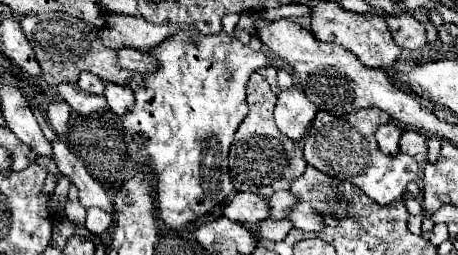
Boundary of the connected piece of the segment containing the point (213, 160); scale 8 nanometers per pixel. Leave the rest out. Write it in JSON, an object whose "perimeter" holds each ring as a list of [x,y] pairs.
{"perimeter":[[[182,30],[180,34],[174,34],[174,38],[162,42],[158,50],[150,50],[150,54],[154,54],[154,58],[162,62],[162,70],[158,70],[158,74],[152,74],[150,78],[144,78],[144,88],[130,84],[136,96],[136,104],[122,118],[122,128],[128,156],[134,162],[142,162],[142,158],[138,158],[140,148],[140,153],[148,158],[150,172],[156,178],[158,218],[164,222],[166,228],[176,230],[212,212],[232,194],[232,182],[228,174],[228,150],[236,128],[248,114],[244,94],[246,82],[252,72],[268,66],[270,60],[262,52],[250,50],[250,46],[244,46],[226,32],[202,36],[198,34],[198,30]]]}

